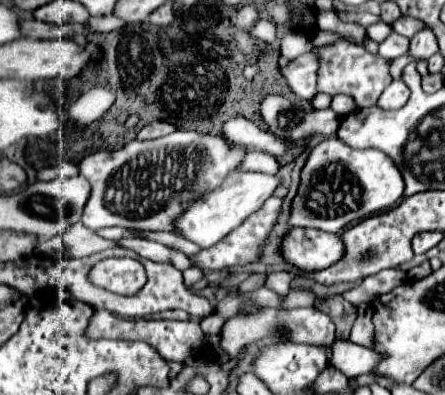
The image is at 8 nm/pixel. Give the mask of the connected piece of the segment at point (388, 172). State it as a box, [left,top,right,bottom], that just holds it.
[291,137,403,235]

